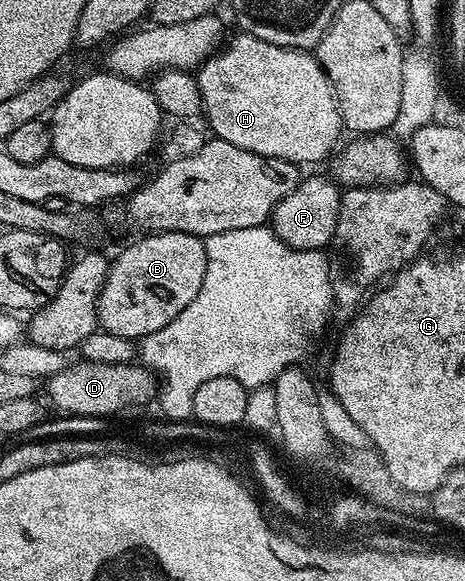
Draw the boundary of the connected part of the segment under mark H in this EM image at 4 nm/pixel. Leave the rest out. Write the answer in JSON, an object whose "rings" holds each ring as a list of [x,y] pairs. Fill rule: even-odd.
{"rings":[[[240,31],[239,36],[235,36],[222,45],[221,50],[216,51],[214,56],[200,64],[197,69],[197,79],[201,90],[201,102],[203,103],[202,115],[207,116],[207,124],[212,128],[214,135],[225,142],[233,142],[233,146],[241,146],[241,150],[249,150],[253,154],[261,154],[265,158],[281,158],[290,164],[306,166],[306,164],[319,164],[327,155],[330,157],[336,151],[340,143],[339,135],[344,135],[343,119],[339,103],[335,97],[333,86],[325,74],[325,70],[320,66],[318,59],[310,51],[297,48],[282,48],[273,46],[273,42],[265,42],[261,38],[251,36],[248,32]]]}

